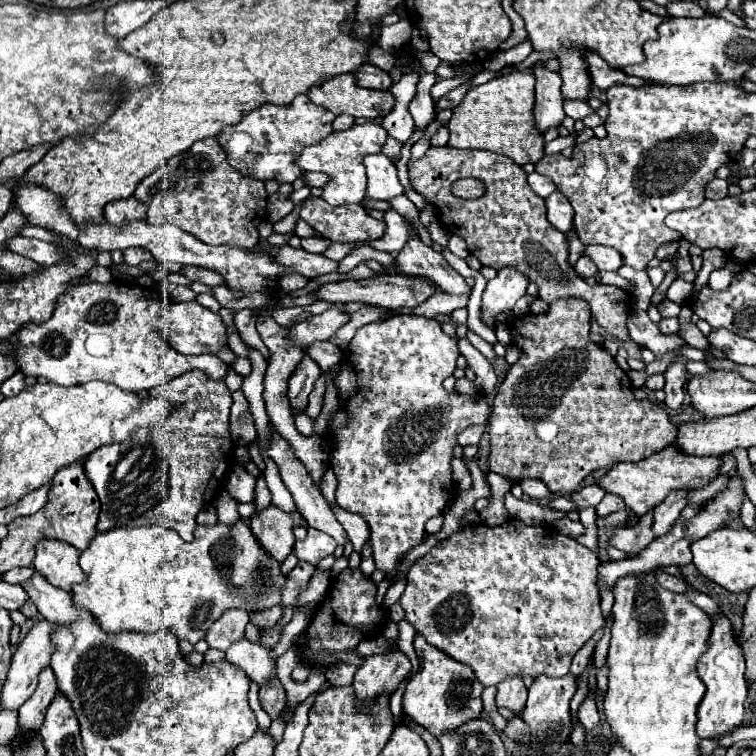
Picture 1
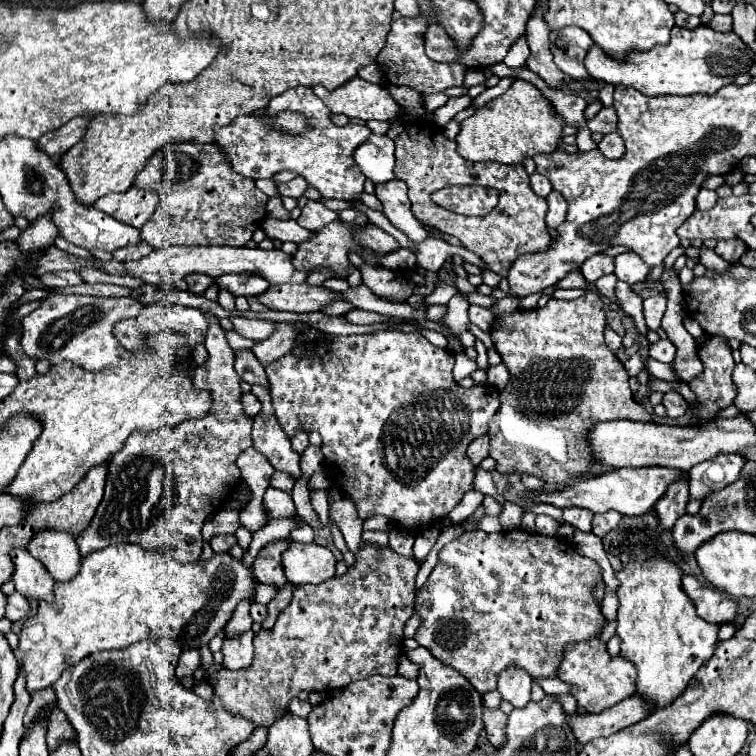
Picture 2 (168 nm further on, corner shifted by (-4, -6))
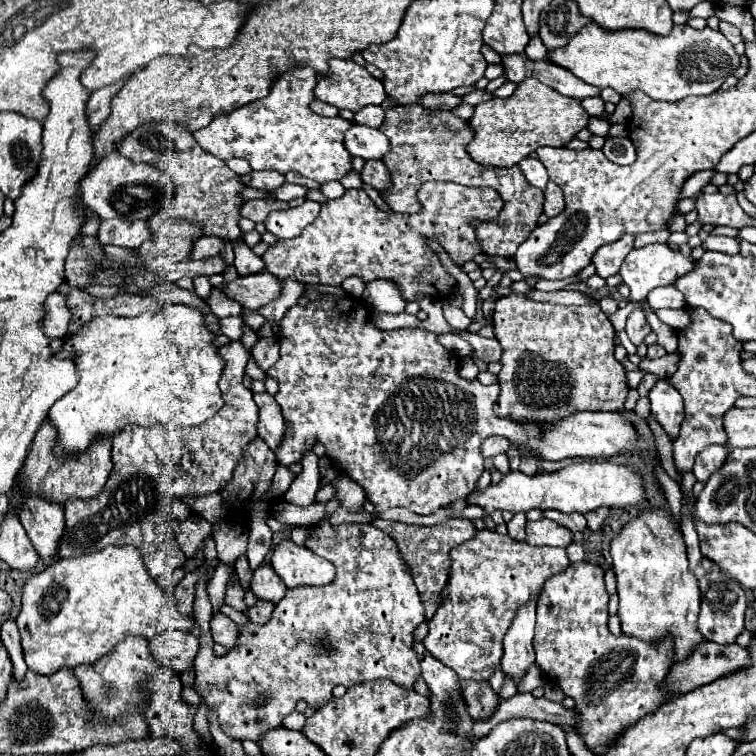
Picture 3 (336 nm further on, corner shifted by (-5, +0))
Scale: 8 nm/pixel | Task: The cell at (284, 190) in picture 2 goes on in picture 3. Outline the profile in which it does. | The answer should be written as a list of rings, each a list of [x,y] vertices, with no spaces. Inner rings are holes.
[[[269,170],[269,172],[251,172],[249,176],[241,176],[241,178],[251,188],[265,190],[265,192],[273,192],[273,190],[277,190],[277,188],[281,188],[285,184],[285,176],[281,172],[275,172],[275,170]]]

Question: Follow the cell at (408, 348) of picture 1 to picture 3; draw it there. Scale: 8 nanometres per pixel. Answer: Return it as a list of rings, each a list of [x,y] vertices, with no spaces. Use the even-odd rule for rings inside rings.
[[[325,294],[321,300],[317,302],[311,302],[309,306],[299,306],[295,304],[293,308],[287,310],[287,314],[283,316],[283,320],[279,322],[281,330],[279,330],[279,346],[281,346],[281,356],[277,360],[277,364],[273,364],[267,374],[271,378],[275,378],[279,382],[279,392],[275,394],[275,400],[277,404],[281,406],[281,412],[283,412],[283,418],[285,418],[285,440],[281,442],[281,448],[275,450],[275,456],[277,456],[277,462],[283,464],[283,466],[289,466],[289,464],[297,463],[301,461],[303,452],[313,448],[315,442],[321,442],[325,446],[325,452],[327,452],[327,458],[331,460],[331,466],[353,478],[357,484],[363,486],[369,502],[375,506],[377,512],[383,512],[385,508],[393,508],[393,506],[403,506],[403,508],[409,508],[411,512],[417,512],[417,514],[433,514],[437,508],[443,508],[443,506],[449,506],[451,502],[459,500],[459,498],[467,498],[473,490],[475,490],[475,484],[481,476],[481,472],[475,472],[475,464],[481,464],[483,462],[483,456],[481,456],[481,442],[491,436],[491,434],[499,434],[499,436],[505,436],[507,440],[511,442],[525,442],[533,452],[537,452],[543,460],[563,460],[563,458],[585,458],[585,460],[609,460],[617,454],[625,454],[625,452],[633,452],[635,450],[635,444],[637,444],[637,430],[635,426],[621,414],[621,412],[579,412],[579,414],[573,414],[573,416],[567,416],[565,420],[561,420],[561,424],[555,424],[555,428],[541,428],[537,424],[531,424],[529,426],[523,426],[523,424],[517,424],[509,418],[499,418],[495,416],[493,412],[493,404],[499,396],[499,384],[489,384],[489,386],[483,386],[481,382],[477,380],[465,380],[457,374],[457,368],[455,368],[455,354],[447,348],[443,348],[439,342],[437,342],[437,334],[429,332],[429,330],[423,330],[423,328],[399,328],[399,330],[379,330],[373,326],[369,314],[365,312],[365,304],[357,298],[337,298],[337,296],[331,296],[331,294]]]

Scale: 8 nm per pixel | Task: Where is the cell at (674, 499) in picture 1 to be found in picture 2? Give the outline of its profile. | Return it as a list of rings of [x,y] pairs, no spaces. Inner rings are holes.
[[[720,454],[712,462],[700,462],[688,472],[690,498],[704,500],[710,492],[722,490],[724,486],[738,480],[744,458],[740,454]]]

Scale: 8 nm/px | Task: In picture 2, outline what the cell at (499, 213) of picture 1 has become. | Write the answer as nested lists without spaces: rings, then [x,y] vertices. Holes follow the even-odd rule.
[[[414,120],[406,122],[402,134],[396,138],[396,166],[394,174],[398,180],[406,182],[408,198],[412,202],[412,214],[420,218],[424,226],[434,226],[444,234],[454,236],[466,250],[478,254],[482,262],[500,274],[502,278],[508,276],[508,268],[520,254],[528,252],[544,252],[550,246],[552,236],[546,230],[544,216],[546,216],[546,200],[536,196],[530,188],[528,174],[522,164],[498,164],[498,162],[468,162],[456,152],[456,142],[446,138],[444,132],[436,122],[428,120]],[[452,184],[478,184],[496,188],[500,194],[498,206],[492,214],[482,218],[474,216],[460,216],[436,206],[430,200],[430,194],[438,188],[452,186]]]

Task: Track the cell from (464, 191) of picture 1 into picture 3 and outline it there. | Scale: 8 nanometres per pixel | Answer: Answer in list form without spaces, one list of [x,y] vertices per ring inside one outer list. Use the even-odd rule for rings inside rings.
[[[425,182],[419,188],[419,202],[423,210],[405,216],[379,210],[363,190],[347,190],[341,198],[323,204],[317,220],[309,224],[301,236],[279,240],[271,246],[263,256],[265,268],[281,280],[299,278],[307,284],[331,286],[339,286],[347,276],[359,276],[365,282],[387,278],[399,284],[407,302],[421,294],[429,294],[435,300],[451,298],[457,282],[445,272],[425,240],[439,240],[453,262],[461,266],[475,254],[481,254],[475,230],[469,222],[477,218],[493,220],[501,210],[503,200],[493,188],[471,188],[455,182]]]

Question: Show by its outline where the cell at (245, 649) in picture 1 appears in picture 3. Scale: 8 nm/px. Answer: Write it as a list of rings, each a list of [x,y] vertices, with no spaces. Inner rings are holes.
[[[215,614],[211,618],[211,632],[213,632],[213,640],[223,644],[227,650],[239,648],[239,636],[241,636],[239,626],[225,614]]]

